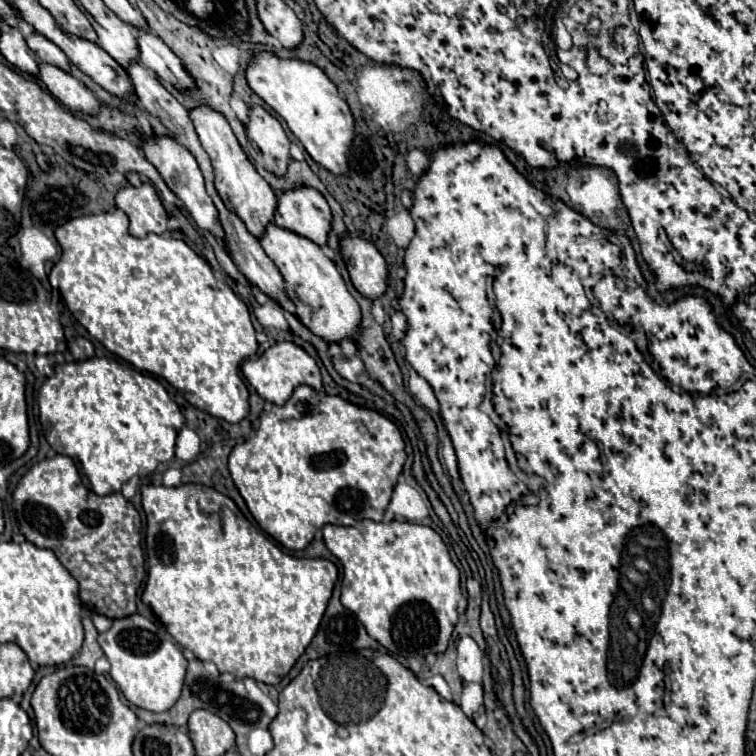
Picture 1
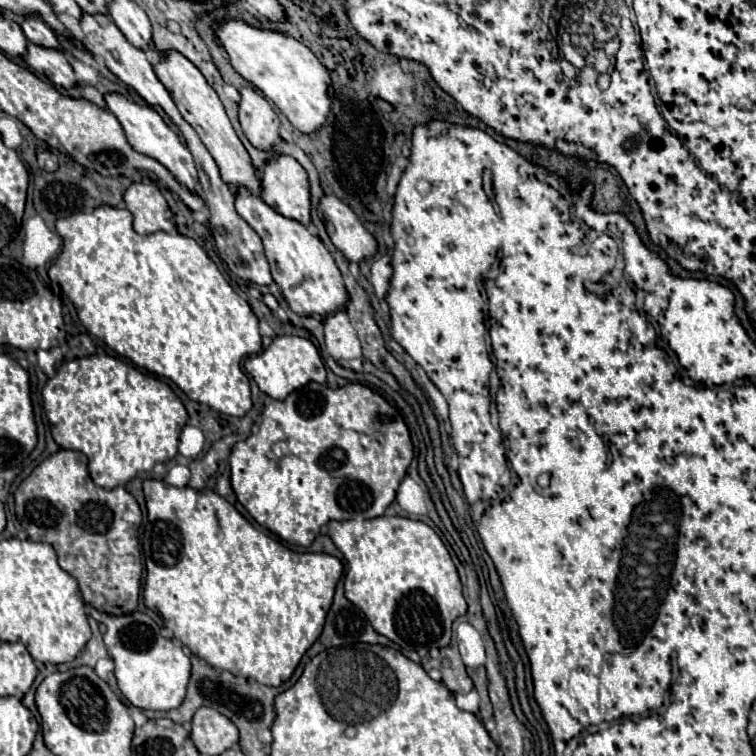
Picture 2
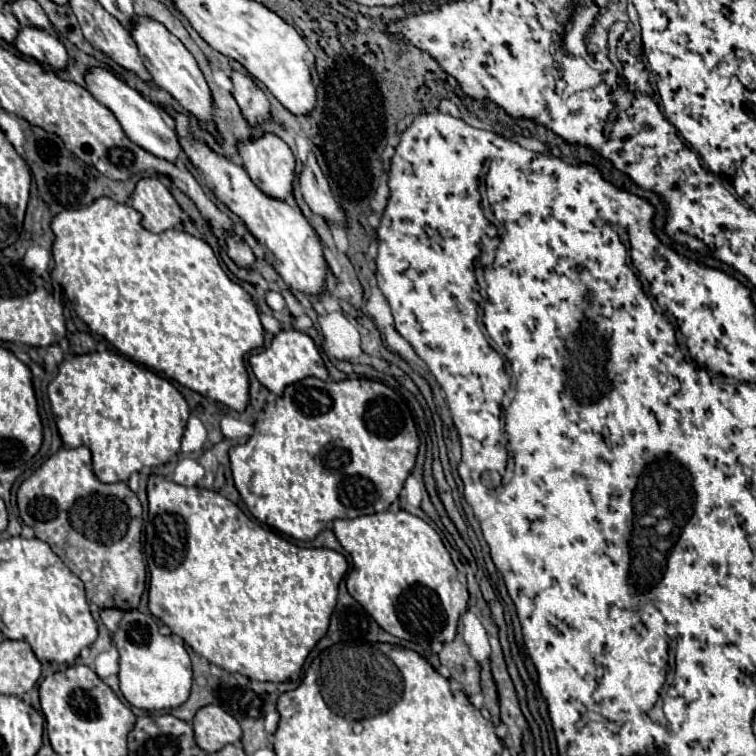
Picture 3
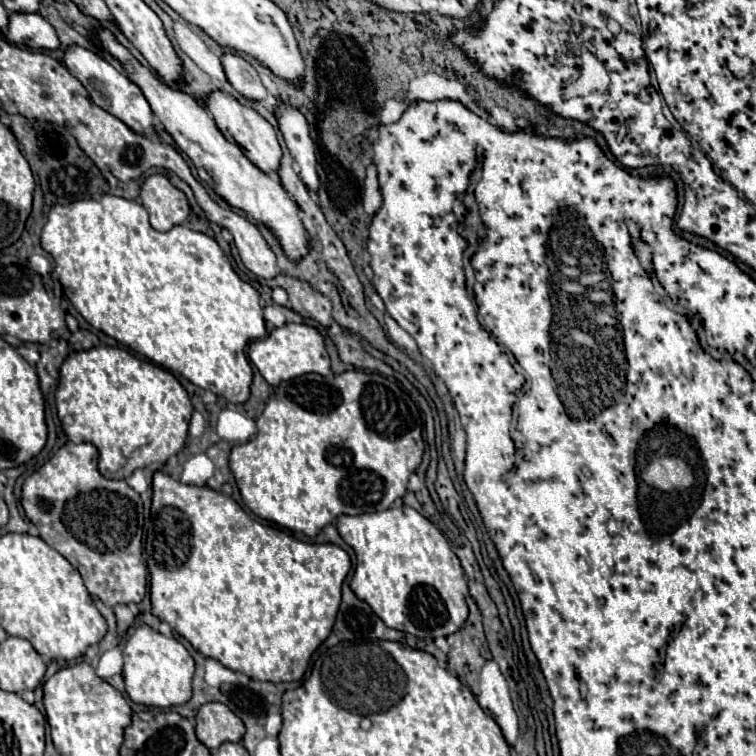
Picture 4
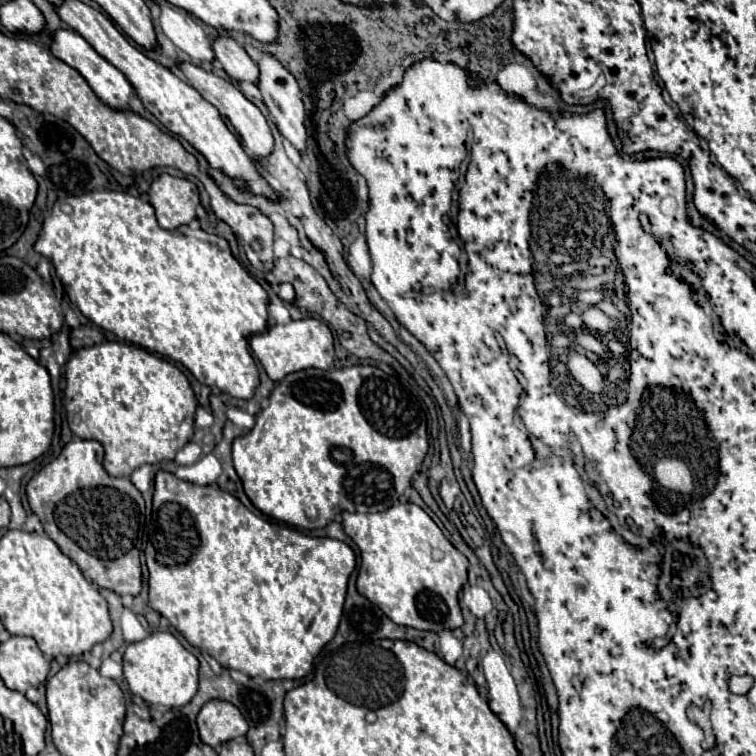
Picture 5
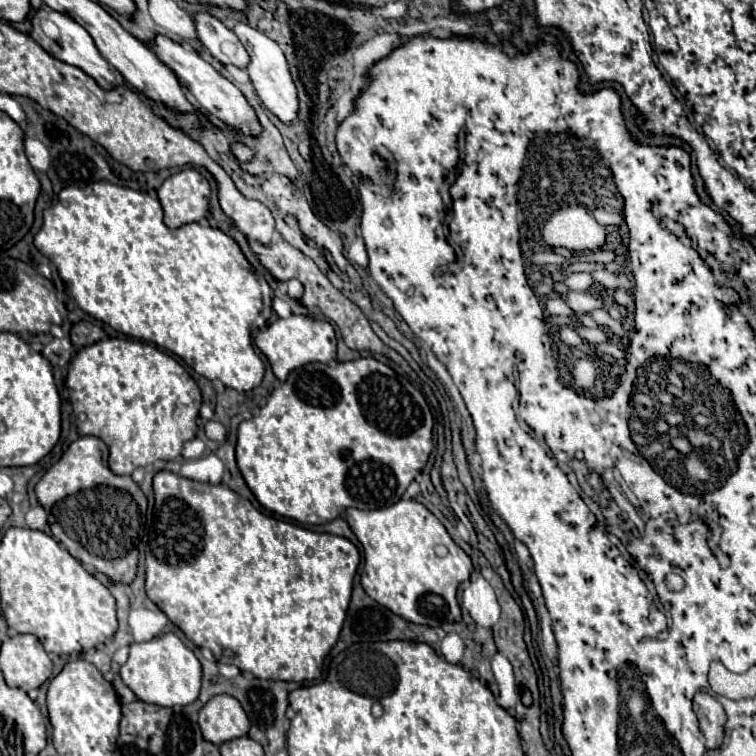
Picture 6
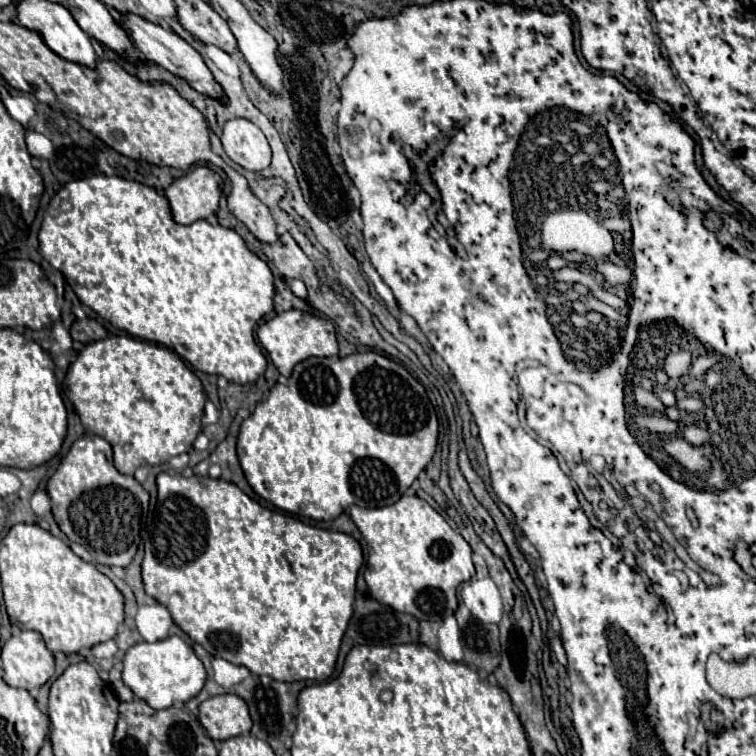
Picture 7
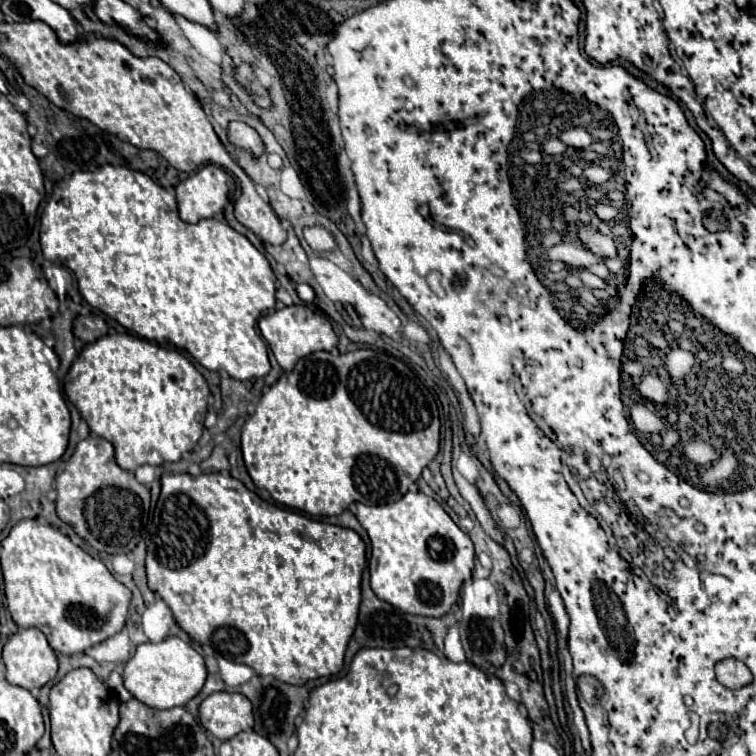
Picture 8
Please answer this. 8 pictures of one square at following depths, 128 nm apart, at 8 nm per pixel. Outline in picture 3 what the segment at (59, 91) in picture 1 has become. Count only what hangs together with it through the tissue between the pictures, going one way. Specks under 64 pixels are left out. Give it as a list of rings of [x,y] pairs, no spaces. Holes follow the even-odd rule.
[[[22,26],[18,30],[14,46],[24,54],[40,64],[48,64],[52,68],[64,68],[68,54],[64,44],[58,40],[54,32],[48,32],[44,28],[32,28],[32,26]]]

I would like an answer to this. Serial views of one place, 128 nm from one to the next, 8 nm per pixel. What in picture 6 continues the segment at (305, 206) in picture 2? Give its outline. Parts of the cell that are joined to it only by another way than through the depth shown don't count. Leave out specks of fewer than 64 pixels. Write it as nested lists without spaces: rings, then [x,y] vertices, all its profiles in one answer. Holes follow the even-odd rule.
[[[156,34],[156,38],[150,42],[150,48],[176,74],[180,84],[198,102],[202,112],[208,112],[210,116],[238,128],[244,134],[252,134],[252,136],[260,134],[260,124],[258,124],[258,120],[254,116],[254,110],[250,108],[250,104],[242,96],[242,92],[230,80],[226,80],[220,72],[216,72],[204,58],[200,58],[200,54],[194,48],[190,48],[186,44],[180,44],[180,42],[174,42],[174,40],[170,40],[170,38],[162,36],[162,34]]]

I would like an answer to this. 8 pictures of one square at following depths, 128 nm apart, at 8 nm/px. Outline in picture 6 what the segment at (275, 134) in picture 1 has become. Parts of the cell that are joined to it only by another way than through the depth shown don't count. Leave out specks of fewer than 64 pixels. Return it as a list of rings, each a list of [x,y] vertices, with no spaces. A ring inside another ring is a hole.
[[[198,12],[194,16],[194,26],[200,44],[206,46],[218,62],[246,68],[248,52],[240,44],[238,36],[230,28],[226,28],[218,18],[208,12]]]

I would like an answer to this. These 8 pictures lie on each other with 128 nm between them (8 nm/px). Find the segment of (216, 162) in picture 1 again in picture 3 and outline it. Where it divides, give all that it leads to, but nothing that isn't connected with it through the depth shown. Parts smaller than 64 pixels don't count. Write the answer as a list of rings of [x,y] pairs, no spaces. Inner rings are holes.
[[[134,14],[128,26],[130,36],[134,38],[138,52],[144,60],[144,66],[148,68],[148,72],[152,74],[152,80],[162,86],[164,90],[168,90],[182,106],[186,112],[190,112],[192,116],[196,116],[200,120],[200,124],[204,124],[210,132],[214,130],[212,126],[212,98],[210,98],[210,88],[194,60],[194,56],[186,50],[186,46],[168,32],[168,28],[164,24],[160,24],[154,18],[148,18],[146,14],[138,16]]]

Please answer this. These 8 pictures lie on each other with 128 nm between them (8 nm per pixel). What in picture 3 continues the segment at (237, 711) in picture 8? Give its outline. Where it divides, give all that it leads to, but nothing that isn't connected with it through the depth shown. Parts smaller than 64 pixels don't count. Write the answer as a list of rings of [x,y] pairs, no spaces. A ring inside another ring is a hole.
[[[216,704],[204,706],[196,712],[194,732],[196,732],[196,744],[208,754],[218,752],[226,744],[238,742],[242,736],[240,724]]]

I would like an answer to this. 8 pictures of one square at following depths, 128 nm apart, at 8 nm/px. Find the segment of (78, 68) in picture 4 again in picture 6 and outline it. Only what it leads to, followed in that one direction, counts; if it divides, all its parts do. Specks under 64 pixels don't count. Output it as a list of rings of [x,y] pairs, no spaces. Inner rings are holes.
[[[42,6],[42,8],[32,16],[30,36],[32,36],[48,54],[52,54],[54,58],[58,58],[58,60],[62,60],[62,62],[66,62],[66,64],[70,64],[70,66],[76,66],[76,68],[84,70],[86,74],[90,74],[102,88],[108,90],[108,88],[112,88],[112,86],[116,84],[116,78],[114,78],[114,74],[112,74],[108,62],[106,62],[106,60],[102,58],[102,54],[98,52],[98,48],[96,48],[92,36],[90,36],[76,20],[72,20],[68,14],[56,12],[56,10],[48,8],[48,6]],[[44,18],[48,18],[52,24],[56,24],[56,28],[58,28],[58,38],[50,38],[50,36],[44,34],[44,30],[42,30],[42,26],[40,26],[40,20],[44,20]]]

